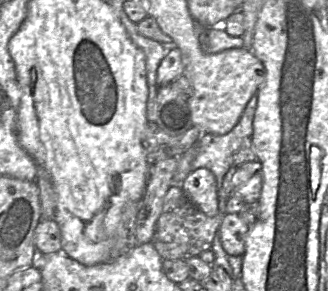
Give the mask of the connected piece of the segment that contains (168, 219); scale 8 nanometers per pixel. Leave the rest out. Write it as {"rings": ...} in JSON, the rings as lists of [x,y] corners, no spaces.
{"rings":[[[172,184],[163,200],[163,206],[156,224],[155,238],[159,241],[184,245],[188,256],[198,256],[209,251],[219,231],[224,214],[207,216],[199,210],[186,196],[180,184]]]}

